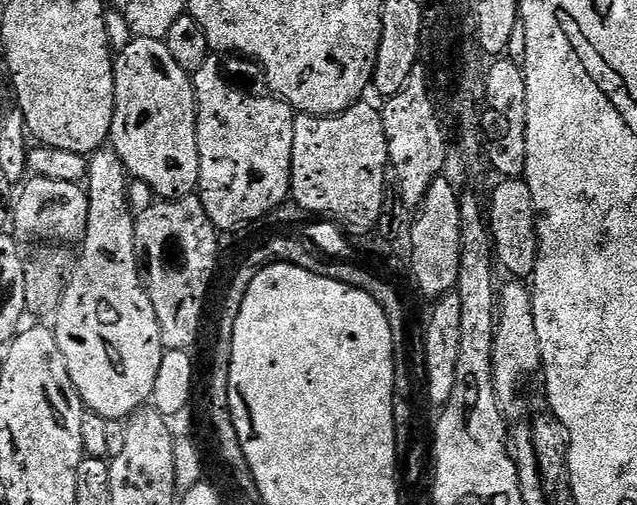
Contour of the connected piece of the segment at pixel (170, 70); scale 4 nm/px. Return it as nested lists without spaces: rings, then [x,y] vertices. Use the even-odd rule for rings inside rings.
[[[131,37],[114,59],[114,115],[108,139],[109,145],[120,156],[127,171],[146,186],[155,190],[162,200],[173,200],[193,195],[198,189],[200,156],[198,155],[198,105],[194,103],[194,84],[191,75],[168,52],[165,41],[156,38]]]

